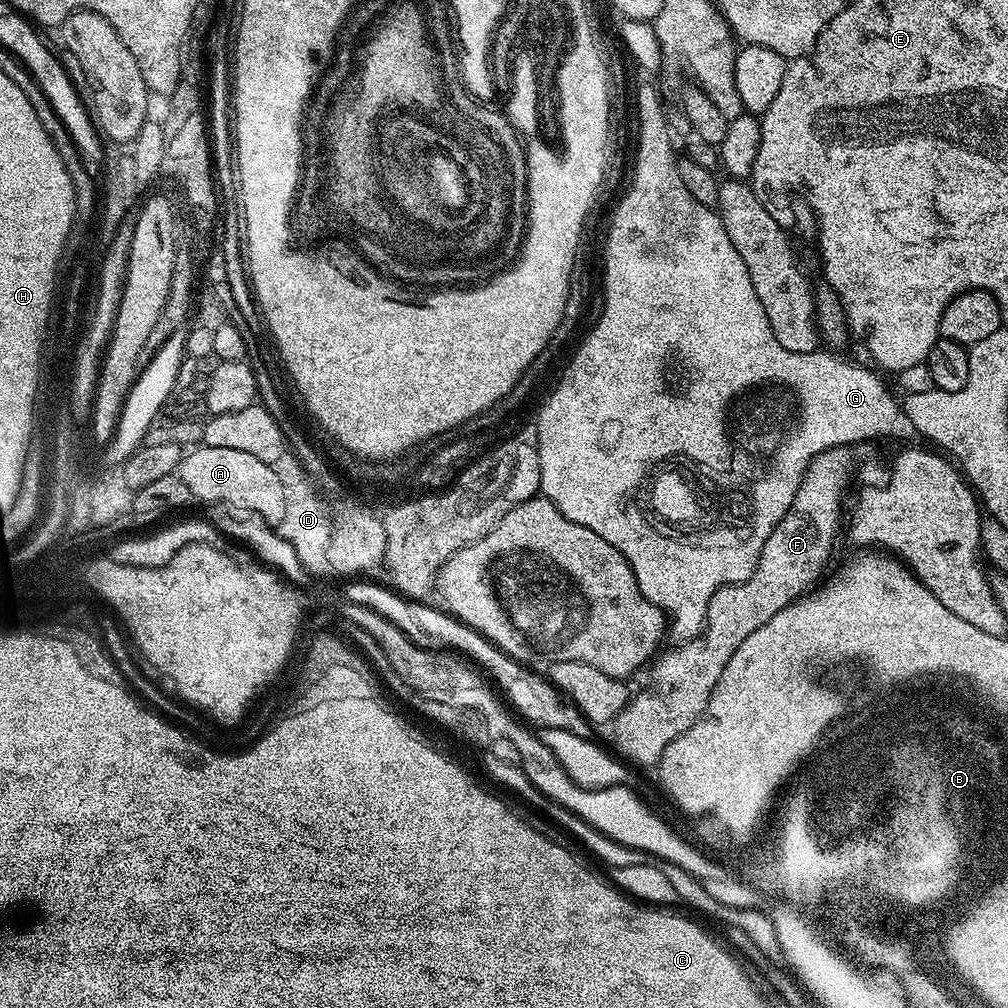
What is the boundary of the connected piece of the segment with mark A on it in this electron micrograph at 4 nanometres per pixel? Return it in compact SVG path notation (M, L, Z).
M196 446L192 452L183 457L178 475L186 486L190 486L190 494L197 500L204 500L205 505L231 504L233 508L254 510L254 514L262 514L266 522L277 526L285 514L285 499L282 498L282 485L272 465L258 462L243 450L218 450Z

